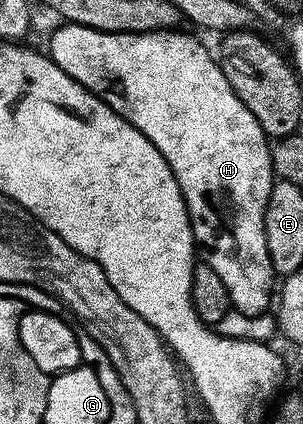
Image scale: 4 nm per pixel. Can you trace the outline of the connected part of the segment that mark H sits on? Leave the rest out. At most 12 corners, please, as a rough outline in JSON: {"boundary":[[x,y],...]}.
{"boundary":[[183,29],[51,59],[157,145],[234,310],[273,303],[272,144]]}

